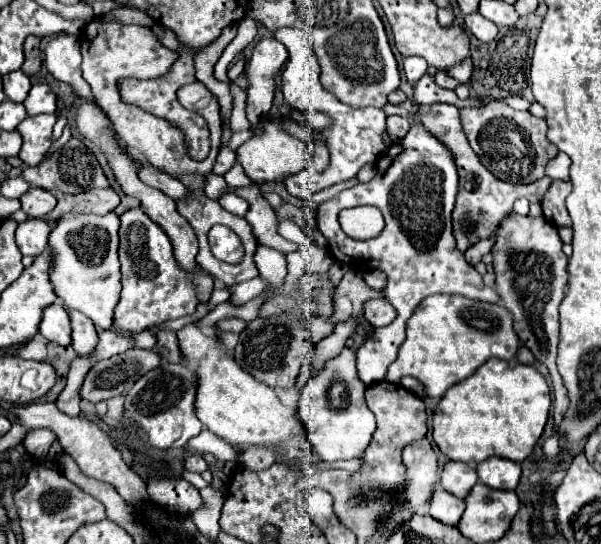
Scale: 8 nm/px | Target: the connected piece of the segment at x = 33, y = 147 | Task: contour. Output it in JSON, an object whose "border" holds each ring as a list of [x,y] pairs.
{"border":[[[40,114],[40,116],[28,116],[18,126],[18,132],[22,134],[22,150],[18,158],[28,166],[38,166],[50,144],[52,144],[52,126],[56,122],[54,114]]]}

